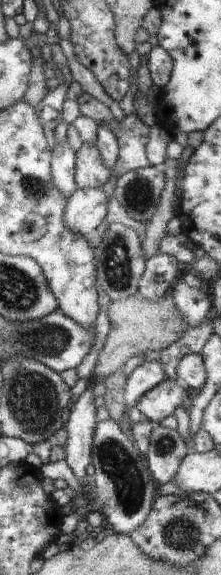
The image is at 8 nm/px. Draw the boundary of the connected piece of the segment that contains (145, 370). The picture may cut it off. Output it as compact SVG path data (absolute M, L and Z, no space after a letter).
M156 360L146 361L136 366L127 376L123 387L125 407L128 410L130 407L134 407L138 403L140 395L144 395L148 389L152 389L164 379L166 379L166 373Z

